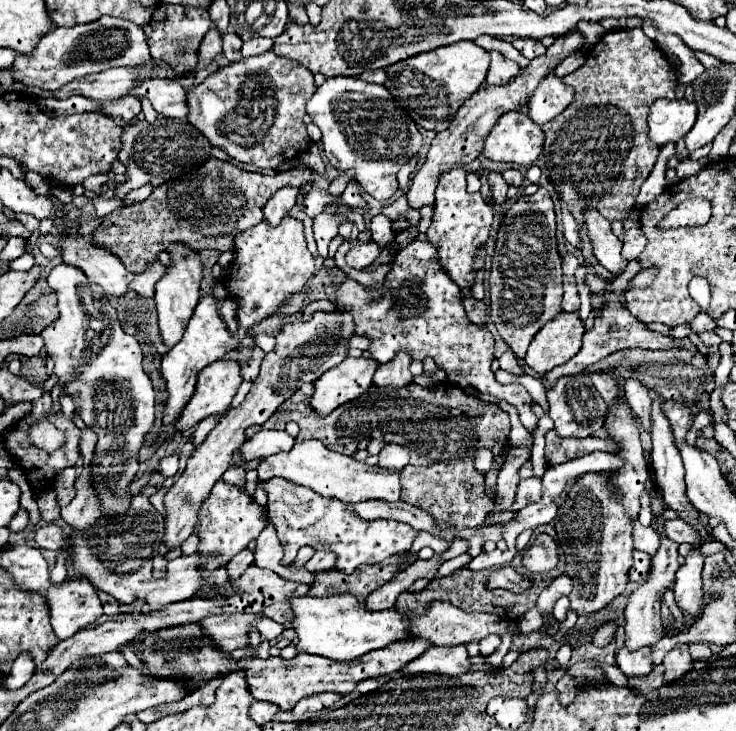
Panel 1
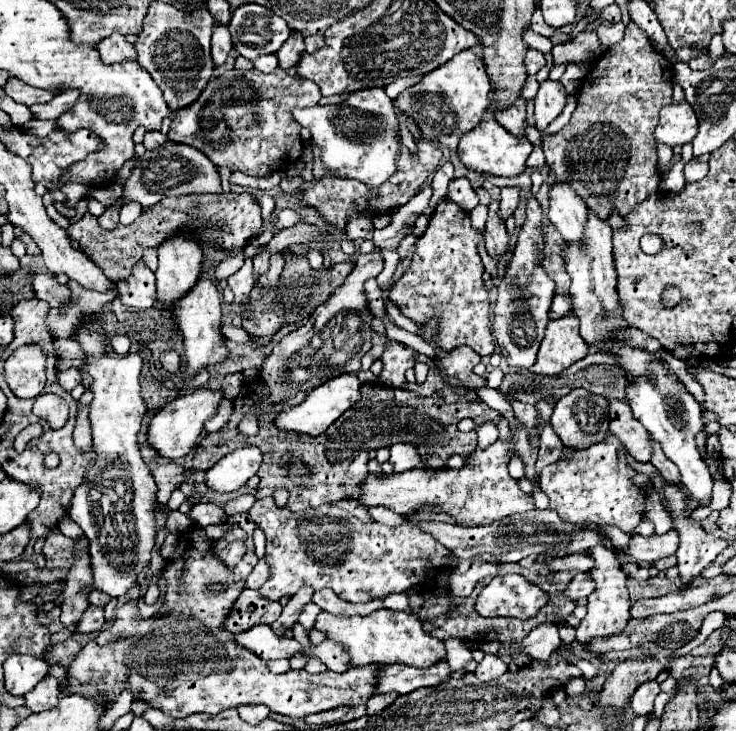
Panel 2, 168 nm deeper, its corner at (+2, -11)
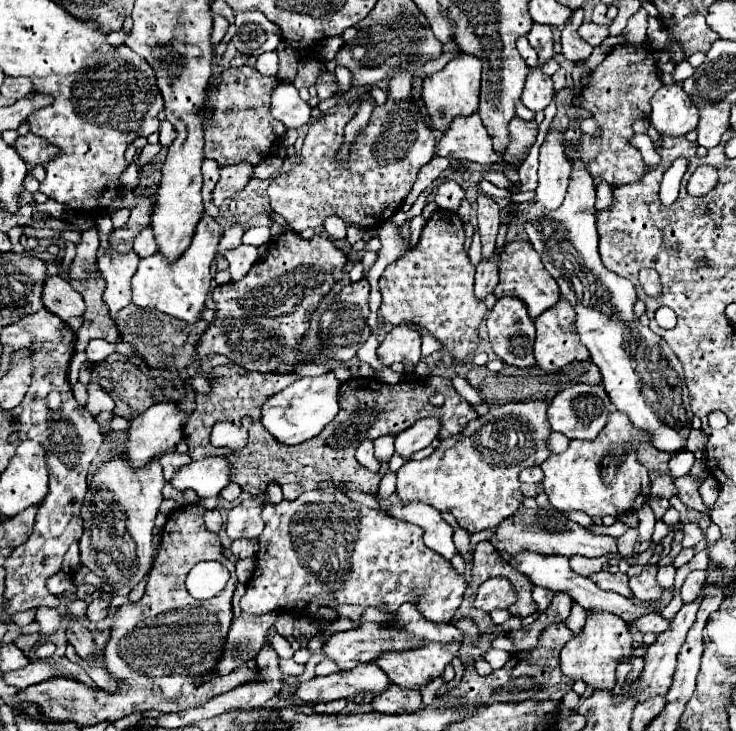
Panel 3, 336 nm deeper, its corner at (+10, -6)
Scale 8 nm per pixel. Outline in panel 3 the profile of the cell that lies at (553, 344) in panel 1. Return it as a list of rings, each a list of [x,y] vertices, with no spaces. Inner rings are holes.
[[[560,298],[550,310],[546,310],[544,314],[540,314],[534,324],[536,324],[536,342],[534,342],[534,358],[536,358],[536,366],[542,370],[550,370],[550,372],[558,372],[562,366],[574,362],[574,360],[588,360],[590,354],[586,350],[586,346],[580,342],[576,330],[574,330],[574,318],[576,312],[570,306],[570,302],[566,302],[564,298]]]

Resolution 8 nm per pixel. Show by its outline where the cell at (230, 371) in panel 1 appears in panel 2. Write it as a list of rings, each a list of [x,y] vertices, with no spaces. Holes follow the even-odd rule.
[[[198,389],[192,395],[176,397],[172,403],[162,407],[154,415],[154,419],[152,419],[150,427],[148,427],[148,443],[154,447],[154,451],[160,457],[166,457],[166,459],[186,457],[198,445],[204,421],[210,419],[216,413],[218,403],[220,403],[222,397],[224,397],[222,391],[208,391],[208,389]]]

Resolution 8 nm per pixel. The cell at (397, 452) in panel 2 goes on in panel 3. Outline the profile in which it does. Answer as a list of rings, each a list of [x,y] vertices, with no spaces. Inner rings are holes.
[[[436,418],[418,420],[414,426],[410,426],[408,430],[404,430],[394,438],[396,454],[400,454],[404,460],[410,460],[414,452],[430,446],[436,440],[438,428],[440,428],[440,422]]]

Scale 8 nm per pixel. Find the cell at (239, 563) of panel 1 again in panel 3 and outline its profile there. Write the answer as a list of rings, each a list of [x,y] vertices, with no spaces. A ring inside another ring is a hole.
[[[246,538],[234,540],[230,550],[236,558],[248,558],[248,556],[254,556],[258,552],[258,542],[256,540],[246,540]]]

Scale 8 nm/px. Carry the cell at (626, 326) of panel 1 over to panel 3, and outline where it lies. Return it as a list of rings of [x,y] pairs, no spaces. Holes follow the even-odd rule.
[[[602,182],[596,188],[596,210],[598,212],[606,210],[610,204],[612,204],[612,188],[606,182]]]

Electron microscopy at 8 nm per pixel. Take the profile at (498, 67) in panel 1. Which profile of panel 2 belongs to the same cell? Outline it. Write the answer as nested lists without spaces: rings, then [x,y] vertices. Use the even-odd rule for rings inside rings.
[[[522,97],[518,99],[518,103],[514,103],[514,107],[508,107],[506,111],[496,111],[492,103],[490,111],[494,113],[496,121],[512,135],[520,135],[520,137],[526,135],[526,103]]]

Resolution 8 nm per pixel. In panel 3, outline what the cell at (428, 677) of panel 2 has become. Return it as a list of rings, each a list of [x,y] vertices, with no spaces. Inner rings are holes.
[[[366,662],[354,666],[354,670],[340,670],[324,678],[316,676],[308,682],[302,682],[296,694],[306,704],[316,704],[340,698],[354,698],[356,694],[362,692],[380,694],[390,686],[392,686],[390,678],[386,678],[386,674],[382,674],[382,670],[376,664]]]

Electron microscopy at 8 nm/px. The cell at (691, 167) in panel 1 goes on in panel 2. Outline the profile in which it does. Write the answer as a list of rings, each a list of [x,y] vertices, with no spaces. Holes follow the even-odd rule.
[[[694,159],[684,167],[686,181],[698,181],[698,179],[702,179],[706,173],[708,173],[708,163],[700,163],[700,161],[694,161]]]

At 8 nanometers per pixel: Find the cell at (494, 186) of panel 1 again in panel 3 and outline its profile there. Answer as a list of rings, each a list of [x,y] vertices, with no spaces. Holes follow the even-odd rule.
[[[494,252],[490,258],[482,258],[476,266],[476,282],[474,282],[474,294],[478,298],[486,298],[488,292],[492,292],[498,284],[498,262],[500,254]]]

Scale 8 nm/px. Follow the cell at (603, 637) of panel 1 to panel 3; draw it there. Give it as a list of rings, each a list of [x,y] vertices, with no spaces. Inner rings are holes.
[[[654,612],[654,614],[646,614],[646,616],[638,618],[636,622],[632,622],[632,628],[642,634],[648,634],[648,632],[662,634],[666,628],[670,628],[670,624],[672,624],[672,620],[666,620],[662,614]]]

